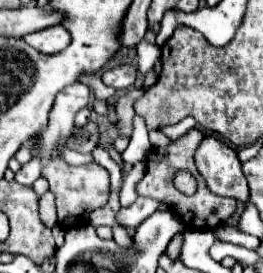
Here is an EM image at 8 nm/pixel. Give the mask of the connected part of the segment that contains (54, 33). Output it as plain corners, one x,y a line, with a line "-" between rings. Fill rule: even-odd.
55,25
55,27
47,27
43,31
29,33
23,37
23,41
27,45
31,45
33,49
37,49
39,53
53,55
53,53
63,51
71,43
71,35
63,25

